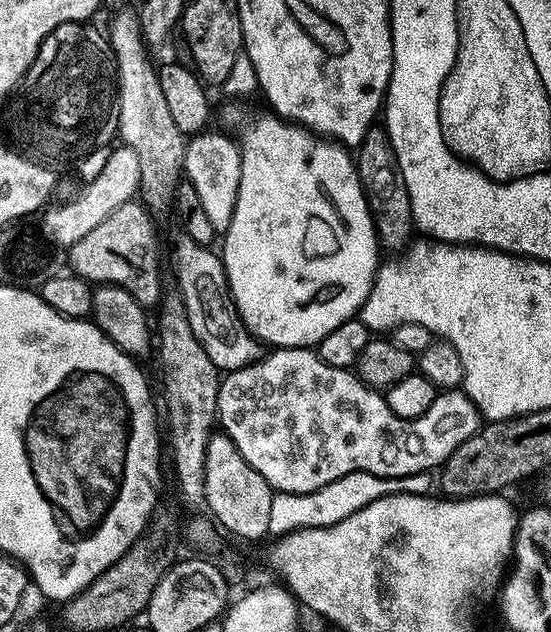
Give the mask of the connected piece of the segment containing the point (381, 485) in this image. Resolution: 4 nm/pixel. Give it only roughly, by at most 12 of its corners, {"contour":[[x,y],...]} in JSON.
{"contour":[[431,473],[275,494],[270,534],[335,525],[389,494],[426,496]]}

